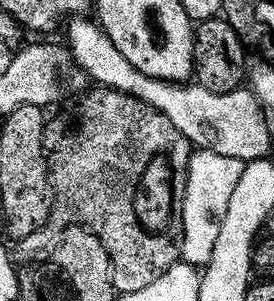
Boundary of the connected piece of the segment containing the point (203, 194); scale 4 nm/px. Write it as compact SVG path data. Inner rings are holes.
M198 149L191 154L186 173L184 201L182 202L181 262L205 265L212 257L212 245L216 245L216 237L220 234L220 221L228 209L228 201L232 198L232 189L236 189L236 181L240 181L243 166L243 160L236 157L224 157L220 153Z

